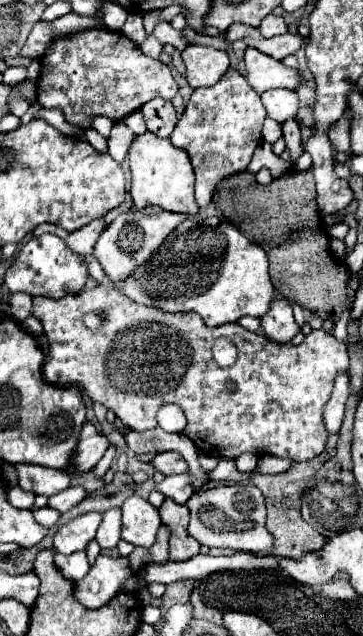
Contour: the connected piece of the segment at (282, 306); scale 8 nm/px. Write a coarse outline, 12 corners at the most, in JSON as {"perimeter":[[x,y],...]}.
{"perimeter":[[273,299],[259,321],[265,337],[289,343],[299,333],[293,309]]}

